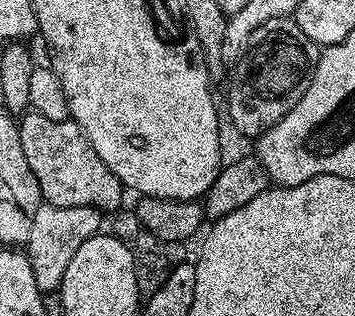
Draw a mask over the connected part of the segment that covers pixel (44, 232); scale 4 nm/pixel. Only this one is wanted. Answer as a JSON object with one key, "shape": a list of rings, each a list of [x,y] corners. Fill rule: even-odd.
{"shape":[[[43,203],[36,210],[36,218],[32,218],[32,230],[28,234],[28,242],[24,251],[32,266],[32,278],[36,278],[36,286],[44,294],[54,294],[61,289],[64,273],[68,271],[68,262],[76,255],[76,250],[88,242],[88,238],[99,235],[98,228],[104,220],[103,213],[96,208],[61,208]]]}

